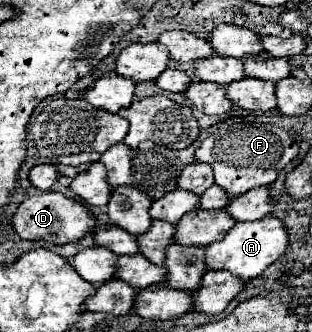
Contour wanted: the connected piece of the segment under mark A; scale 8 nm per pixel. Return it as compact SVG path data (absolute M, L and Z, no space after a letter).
M268 215L260 221L248 221L248 223L236 223L230 233L222 241L216 241L214 245L206 245L206 265L208 269L226 269L234 273L236 277L242 277L244 281L250 281L258 277L266 267L270 267L276 259L284 255L288 247L288 229L284 221Z

